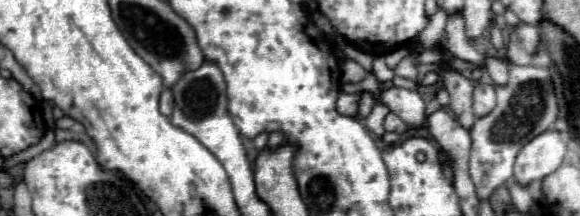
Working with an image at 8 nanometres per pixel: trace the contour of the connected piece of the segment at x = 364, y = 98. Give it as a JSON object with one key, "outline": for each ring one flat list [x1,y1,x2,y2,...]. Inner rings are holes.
{"outline":[[362,92,362,94,360,94,358,114,360,114,362,118,366,118,366,116,372,112,372,108,374,108,374,96,372,96,370,92]]}

